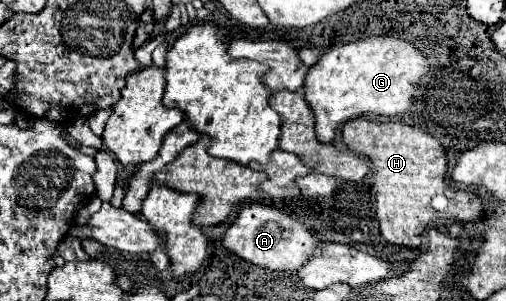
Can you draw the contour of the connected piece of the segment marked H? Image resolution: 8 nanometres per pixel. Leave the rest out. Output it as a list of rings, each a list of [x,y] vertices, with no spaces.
[[[352,119],[342,125],[342,141],[358,155],[364,155],[374,165],[374,181],[372,193],[376,197],[376,221],[380,227],[380,235],[386,243],[400,245],[400,247],[418,247],[420,237],[428,229],[448,227],[452,223],[468,223],[482,215],[482,203],[472,191],[452,191],[446,185],[446,159],[444,147],[426,131],[418,127],[410,127],[406,123],[374,123],[370,119]]]

